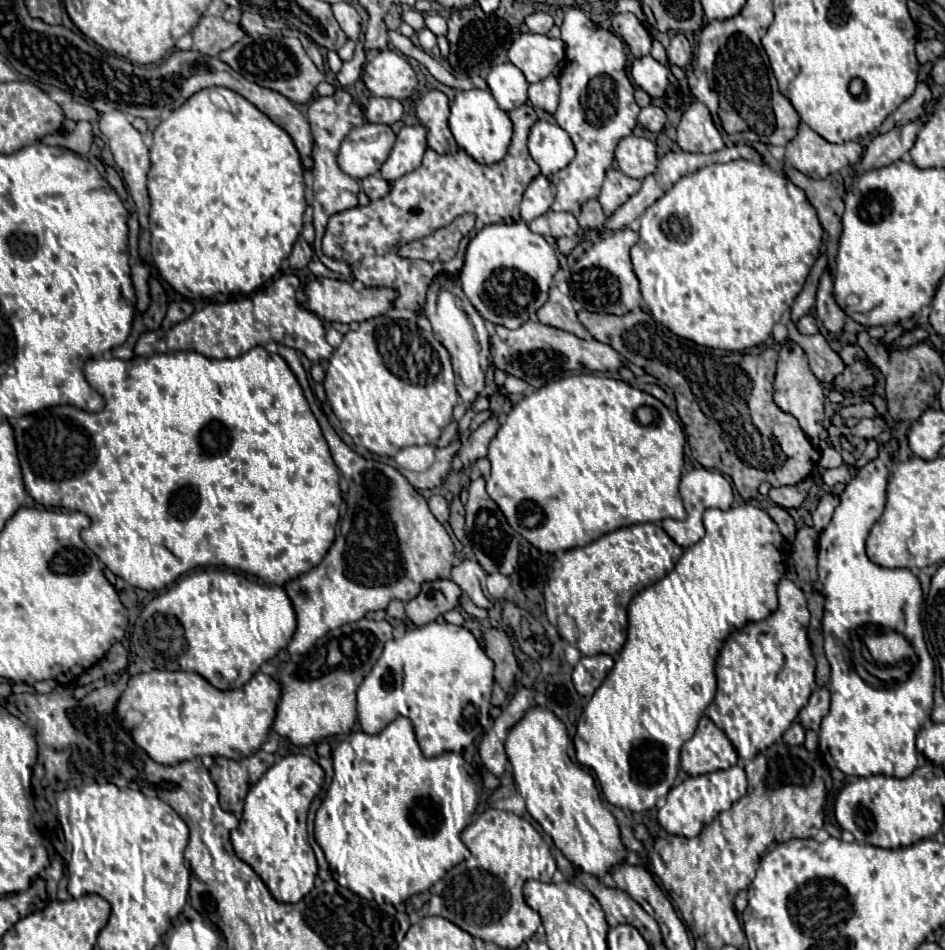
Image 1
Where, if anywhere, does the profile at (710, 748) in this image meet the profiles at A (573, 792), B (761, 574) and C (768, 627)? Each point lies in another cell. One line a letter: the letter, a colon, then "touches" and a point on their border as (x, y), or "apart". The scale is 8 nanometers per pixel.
A: apart
B: touches (687, 740)
C: touches (724, 734)

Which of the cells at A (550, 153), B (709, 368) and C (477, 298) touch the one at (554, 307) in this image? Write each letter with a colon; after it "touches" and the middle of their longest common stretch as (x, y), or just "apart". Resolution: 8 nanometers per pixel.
A: apart
B: touches (582, 324)
C: touches (546, 301)

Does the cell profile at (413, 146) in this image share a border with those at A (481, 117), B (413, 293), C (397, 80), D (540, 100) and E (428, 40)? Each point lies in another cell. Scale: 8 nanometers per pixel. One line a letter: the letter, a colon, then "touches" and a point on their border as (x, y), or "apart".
A: apart
B: touches (414, 169)
C: apart
D: apart
E: apart

